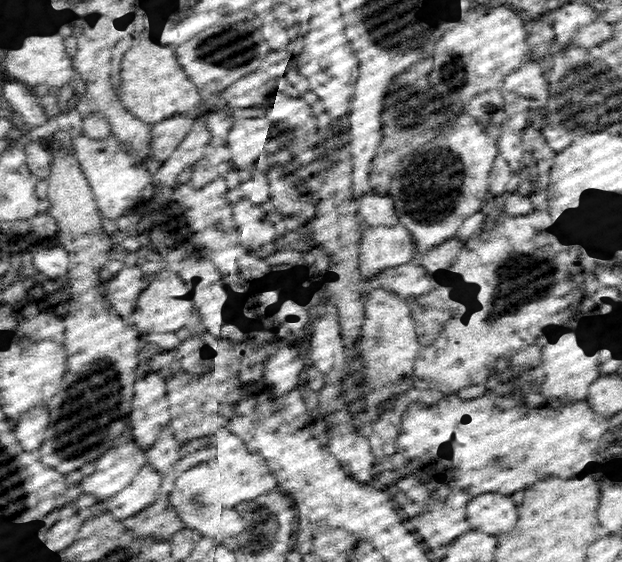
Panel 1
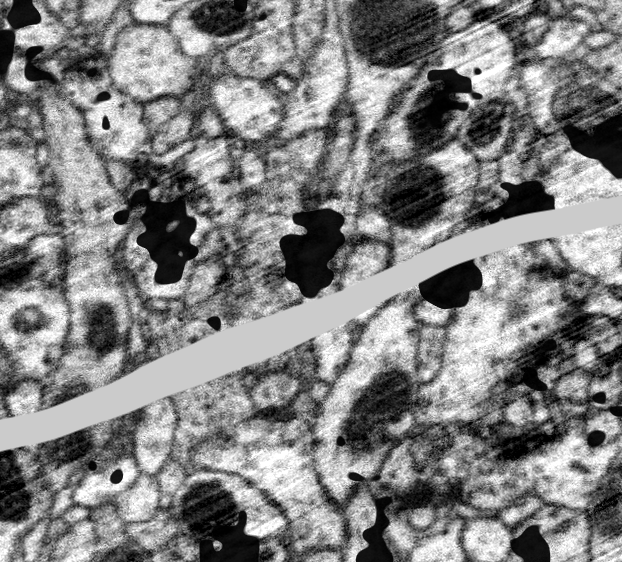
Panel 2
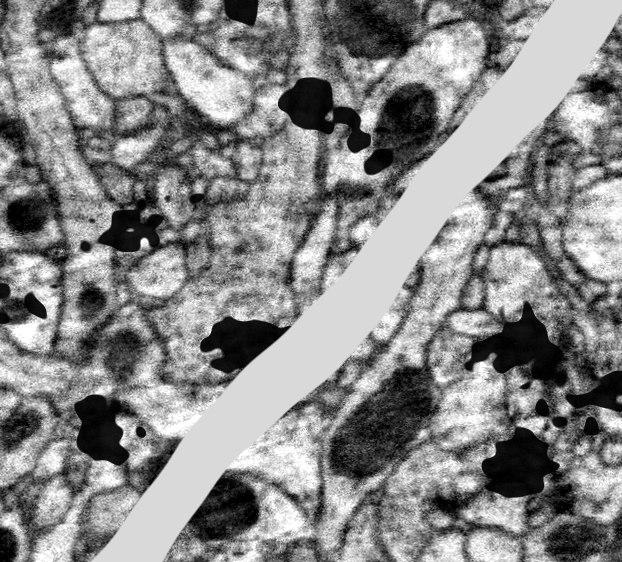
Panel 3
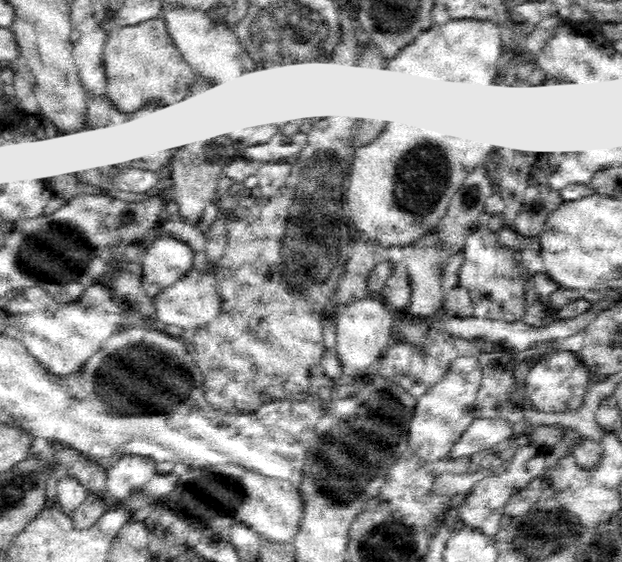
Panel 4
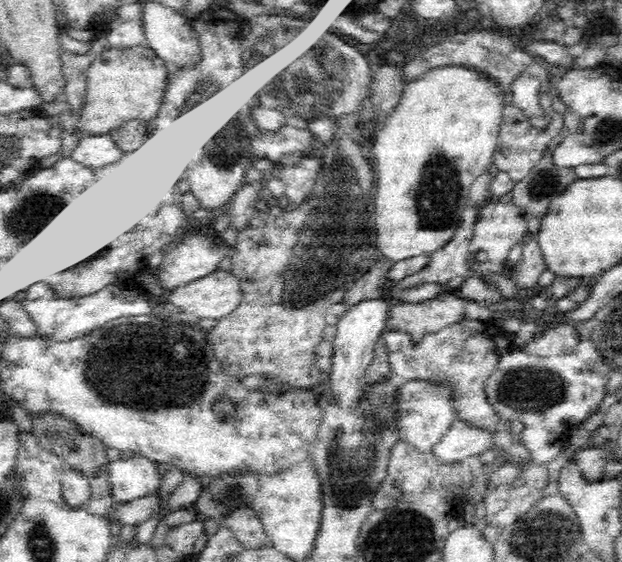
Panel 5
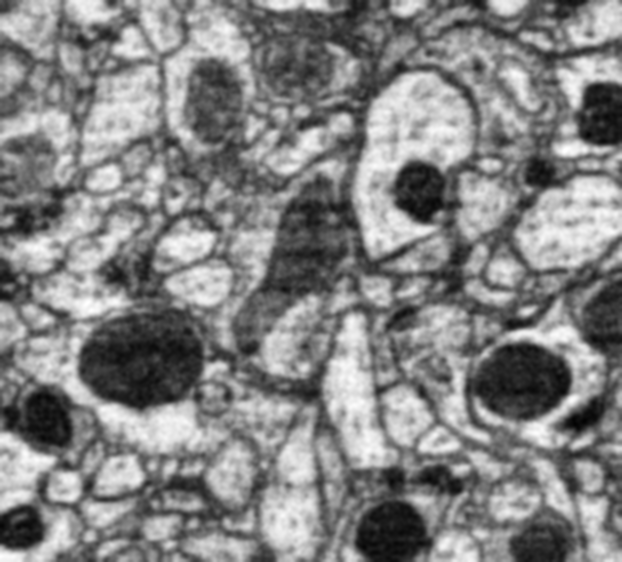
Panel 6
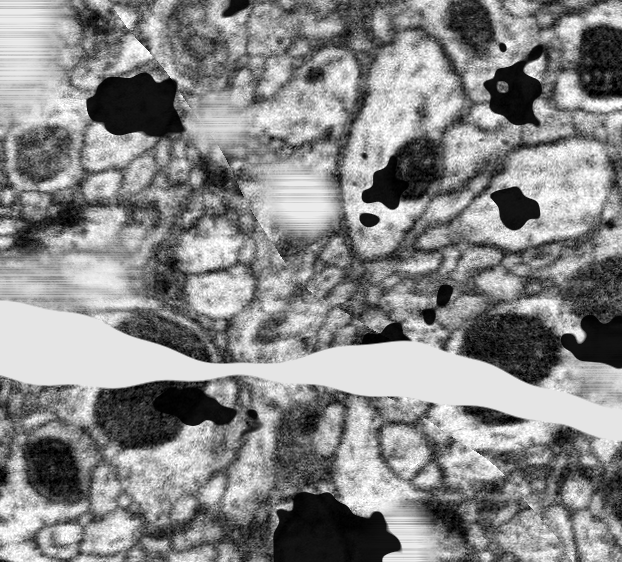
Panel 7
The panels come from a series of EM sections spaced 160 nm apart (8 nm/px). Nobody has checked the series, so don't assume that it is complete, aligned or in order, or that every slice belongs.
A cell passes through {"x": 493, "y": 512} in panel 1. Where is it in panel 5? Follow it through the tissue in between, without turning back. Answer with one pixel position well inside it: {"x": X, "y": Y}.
{"x": 467, "y": 555}

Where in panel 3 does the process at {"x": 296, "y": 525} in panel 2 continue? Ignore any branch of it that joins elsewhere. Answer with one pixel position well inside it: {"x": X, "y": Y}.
{"x": 122, "y": 367}

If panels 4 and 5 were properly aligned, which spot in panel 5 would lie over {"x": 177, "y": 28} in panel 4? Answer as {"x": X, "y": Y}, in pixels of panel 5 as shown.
{"x": 174, "y": 51}

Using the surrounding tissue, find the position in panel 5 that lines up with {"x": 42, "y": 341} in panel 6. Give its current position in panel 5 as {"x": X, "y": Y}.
{"x": 45, "y": 344}

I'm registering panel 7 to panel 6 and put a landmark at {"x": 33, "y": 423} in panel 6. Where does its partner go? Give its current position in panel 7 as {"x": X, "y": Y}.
{"x": 38, "y": 478}

